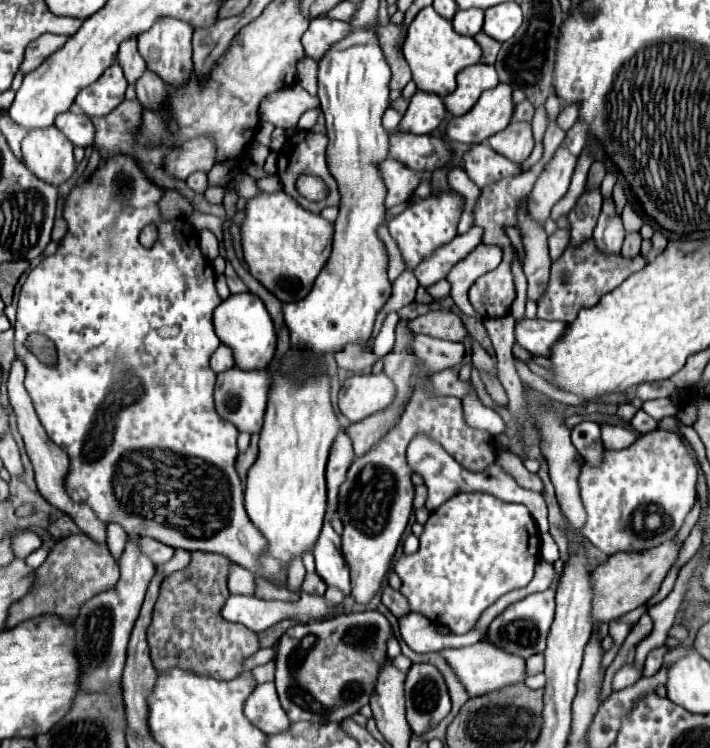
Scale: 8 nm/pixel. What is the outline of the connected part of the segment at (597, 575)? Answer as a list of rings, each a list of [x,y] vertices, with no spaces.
[[[676,540],[664,542],[658,548],[642,550],[642,552],[622,552],[610,556],[604,564],[594,568],[592,580],[594,580],[594,602],[592,602],[592,618],[598,622],[610,622],[614,618],[620,618],[628,614],[630,610],[646,604],[658,590],[662,580],[666,578],[668,570],[678,558],[682,544]]]

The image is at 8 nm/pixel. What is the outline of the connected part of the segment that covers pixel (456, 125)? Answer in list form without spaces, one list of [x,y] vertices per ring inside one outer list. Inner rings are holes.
[[[500,82],[494,90],[486,90],[486,94],[482,94],[474,110],[466,112],[466,116],[452,118],[448,122],[446,134],[454,142],[480,144],[496,132],[504,130],[512,120],[512,112],[512,88]]]

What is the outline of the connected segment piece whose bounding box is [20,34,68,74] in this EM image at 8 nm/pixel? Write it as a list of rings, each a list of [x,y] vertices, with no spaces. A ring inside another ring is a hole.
[[[42,34],[42,38],[36,38],[34,42],[30,42],[30,46],[26,48],[26,56],[24,62],[20,66],[20,70],[24,74],[28,74],[30,70],[38,68],[48,56],[52,56],[58,48],[62,48],[66,44],[68,36],[58,36],[58,34]]]

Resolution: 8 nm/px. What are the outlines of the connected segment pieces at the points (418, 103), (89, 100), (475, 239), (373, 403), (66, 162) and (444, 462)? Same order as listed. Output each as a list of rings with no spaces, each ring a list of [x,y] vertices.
[[[418,90],[412,96],[408,110],[402,116],[396,130],[410,132],[410,134],[430,134],[442,122],[444,114],[446,114],[446,108],[440,96]]]
[[[114,64],[102,74],[102,78],[98,78],[98,82],[80,90],[76,96],[76,106],[88,116],[106,116],[124,100],[126,86],[128,82],[120,64]]]
[[[470,228],[466,234],[458,234],[454,240],[450,240],[446,246],[434,250],[434,254],[430,254],[428,258],[424,258],[414,270],[412,274],[424,284],[424,286],[430,286],[430,280],[432,284],[436,280],[442,280],[446,278],[446,274],[450,272],[450,268],[462,260],[468,250],[474,250],[478,244],[480,244],[480,236],[482,236],[482,230],[476,228]]]
[[[358,374],[344,382],[338,394],[338,408],[350,420],[358,422],[390,406],[394,400],[394,384],[384,374]]]
[[[56,126],[30,130],[22,140],[24,164],[28,170],[54,186],[66,182],[74,172],[72,148],[72,142]]]
[[[416,434],[410,440],[410,446],[408,446],[408,464],[412,466],[414,472],[418,472],[424,478],[424,484],[428,486],[428,500],[426,500],[428,512],[434,512],[438,506],[442,506],[446,500],[450,500],[458,492],[486,492],[486,494],[492,494],[492,496],[496,496],[496,498],[500,498],[504,502],[524,504],[530,510],[530,514],[534,516],[540,532],[548,532],[546,502],[544,502],[542,494],[518,486],[514,480],[506,478],[508,474],[504,470],[500,470],[500,466],[496,466],[496,464],[488,466],[484,472],[468,472],[450,454],[446,454],[446,450],[436,440],[432,440],[426,434]]]

